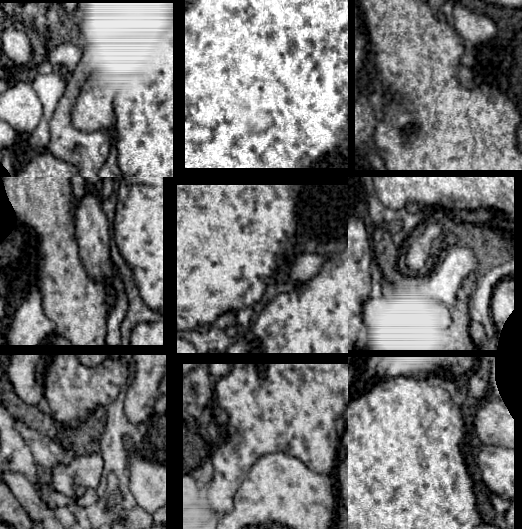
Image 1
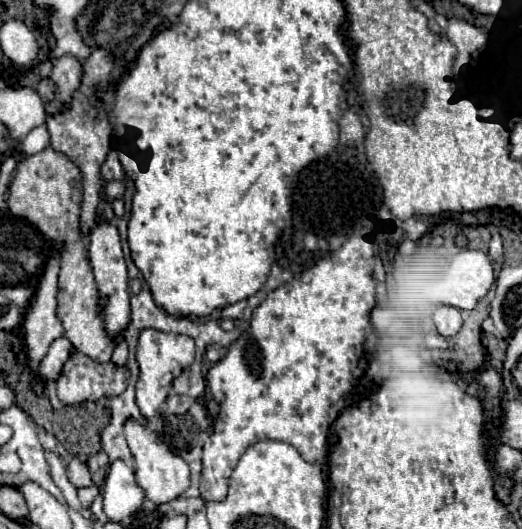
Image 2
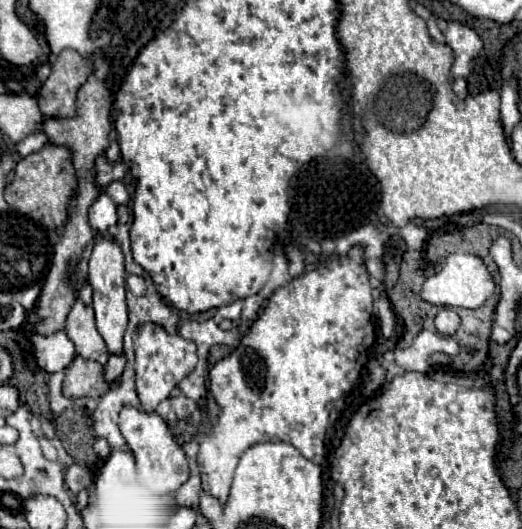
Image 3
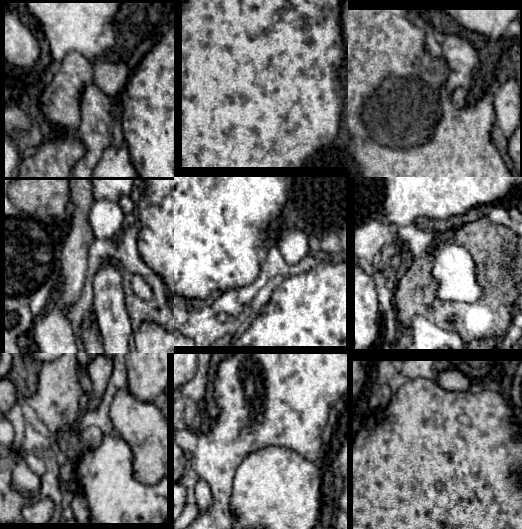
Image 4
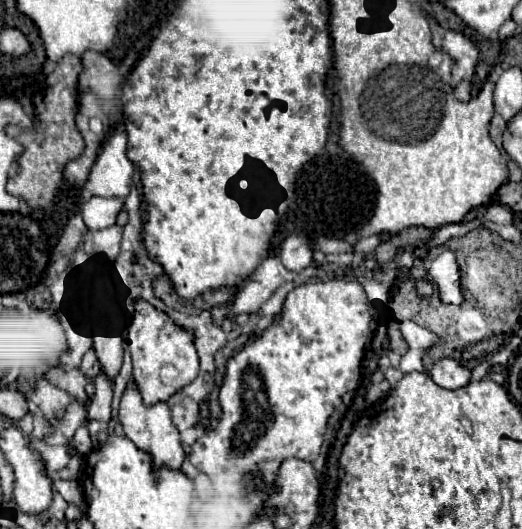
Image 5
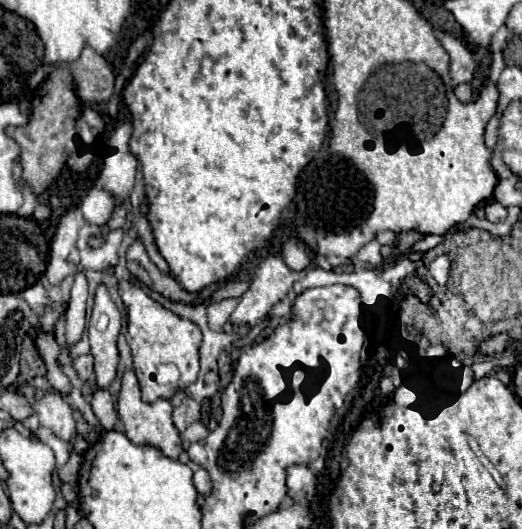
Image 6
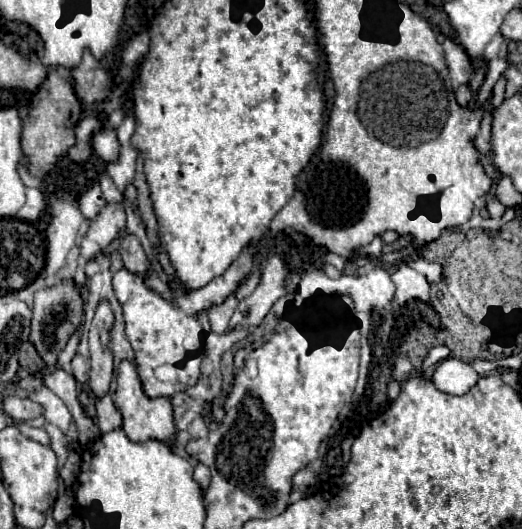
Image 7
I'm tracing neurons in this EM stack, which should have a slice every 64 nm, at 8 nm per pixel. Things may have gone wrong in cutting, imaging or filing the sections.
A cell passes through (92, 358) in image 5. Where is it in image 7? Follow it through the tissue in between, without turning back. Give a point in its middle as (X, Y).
(81, 365)

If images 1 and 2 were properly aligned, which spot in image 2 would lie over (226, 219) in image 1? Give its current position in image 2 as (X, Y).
(223, 210)

